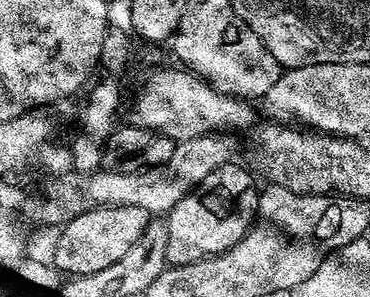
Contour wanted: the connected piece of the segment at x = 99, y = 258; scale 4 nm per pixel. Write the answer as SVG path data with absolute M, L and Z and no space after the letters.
M99 206L96 210L86 210L69 220L58 231L60 234L55 242L54 269L67 276L101 272L101 268L117 264L117 260L121 260L121 256L125 256L125 252L129 252L129 248L133 248L137 240L141 240L145 228L151 221L153 215L145 212L145 208Z

